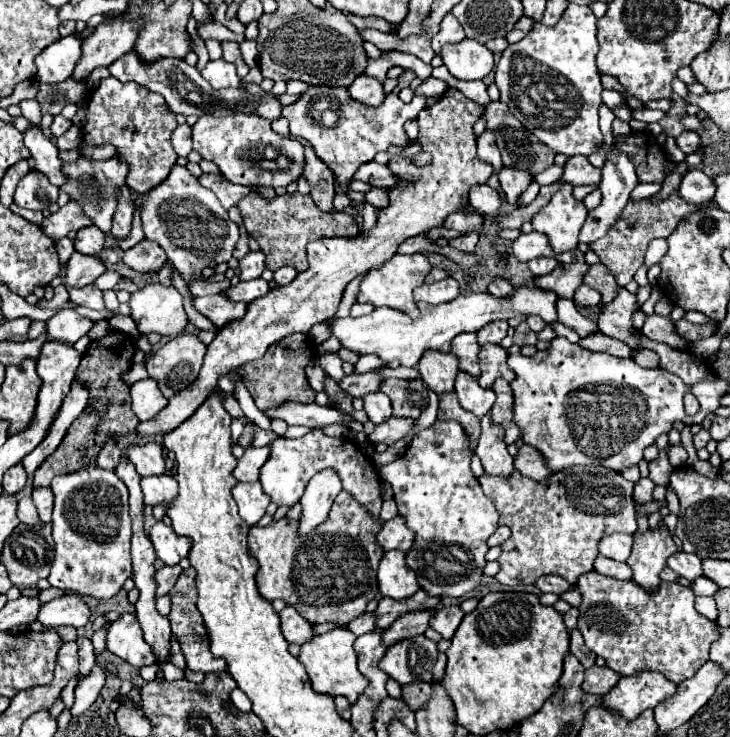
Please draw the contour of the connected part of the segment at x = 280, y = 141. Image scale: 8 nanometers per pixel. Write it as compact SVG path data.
M230 113L224 117L204 115L192 125L194 151L216 163L230 183L258 187L286 187L304 171L304 145L272 131L270 121L254 113Z

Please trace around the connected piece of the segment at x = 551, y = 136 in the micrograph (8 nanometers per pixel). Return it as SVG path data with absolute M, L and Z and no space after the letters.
M570 3L562 13L560 21L552 27L534 23L532 31L518 43L508 45L496 65L496 85L500 89L500 101L510 107L510 113L544 145L552 147L554 153L572 155L590 155L602 143L602 133L598 127L598 105L600 99L600 75L596 69L596 15L588 5Z

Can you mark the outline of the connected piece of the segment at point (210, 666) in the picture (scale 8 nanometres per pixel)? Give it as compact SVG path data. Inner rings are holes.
M190 567L186 571L182 571L182 575L178 577L176 585L172 587L172 591L168 593L170 599L172 599L172 611L168 615L170 619L170 625L172 625L172 633L176 635L180 647L182 647L182 653L186 657L186 667L194 673L218 673L218 671L224 671L226 669L226 663L220 661L220 659L214 659L212 653L210 653L210 641L208 641L208 633L206 633L206 627L204 627L204 621L202 621L202 615L196 607L196 585L194 585L194 577L196 577L196 571Z

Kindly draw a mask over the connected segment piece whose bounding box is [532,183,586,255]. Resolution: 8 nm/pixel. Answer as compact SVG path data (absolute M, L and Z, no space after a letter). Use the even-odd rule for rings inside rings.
M564 183L562 189L554 193L550 203L544 209L540 209L540 213L536 213L536 217L532 219L532 227L534 227L534 231L544 233L548 237L552 251L556 255L560 255L560 253L566 253L566 251L572 251L578 247L578 233L580 233L580 227L584 225L584 221L586 221L586 207L582 205L582 201L576 201L572 197L572 185Z

